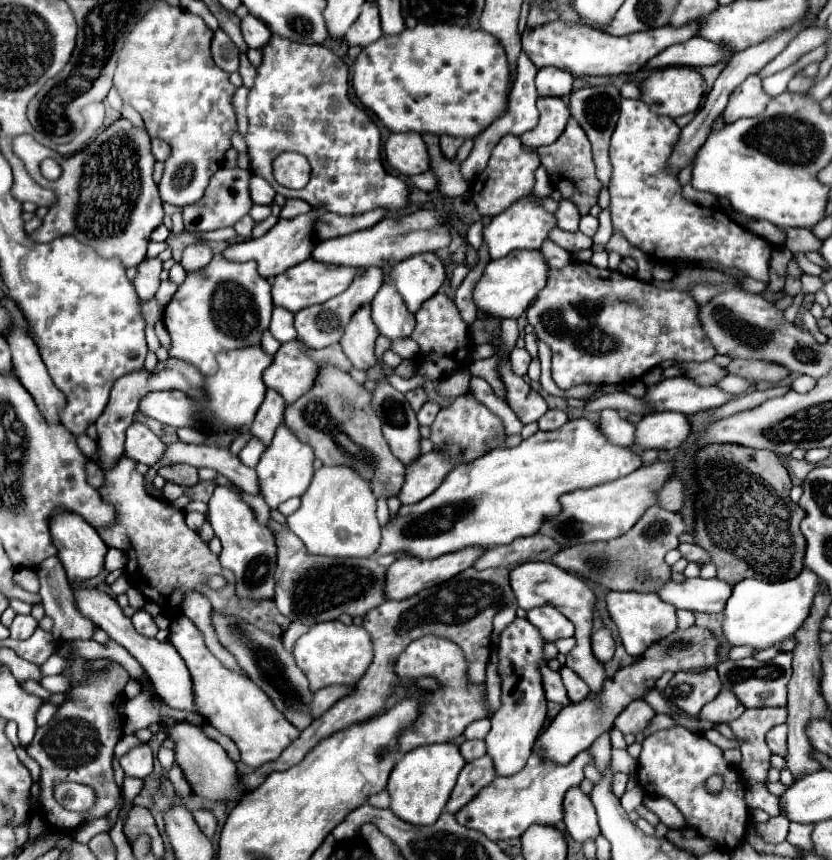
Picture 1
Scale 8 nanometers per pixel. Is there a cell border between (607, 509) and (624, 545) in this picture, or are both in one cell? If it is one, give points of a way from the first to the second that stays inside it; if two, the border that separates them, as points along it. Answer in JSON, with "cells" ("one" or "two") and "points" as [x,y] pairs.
{"cells":"two","points":[[562,549],[570,548],[577,544],[609,541],[613,538],[618,538],[633,528],[647,508],[656,505]]}

